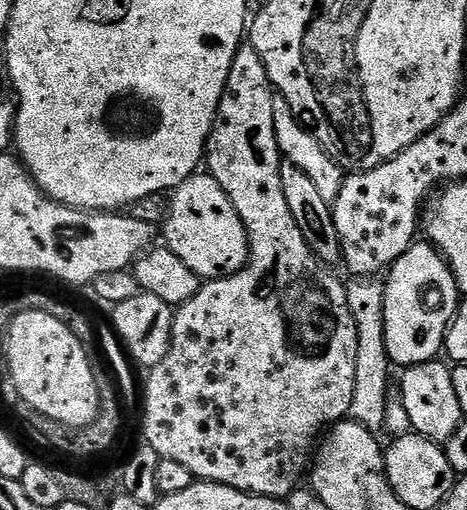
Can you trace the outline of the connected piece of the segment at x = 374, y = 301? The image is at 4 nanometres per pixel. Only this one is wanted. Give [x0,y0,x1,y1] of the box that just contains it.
[346,276,392,433]

